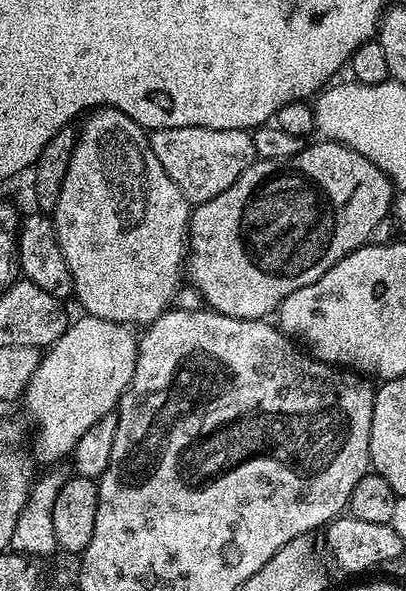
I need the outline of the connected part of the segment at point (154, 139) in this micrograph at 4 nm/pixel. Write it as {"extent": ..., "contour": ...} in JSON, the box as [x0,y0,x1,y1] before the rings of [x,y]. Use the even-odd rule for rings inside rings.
{"extent":[149,127,256,206],"contour":[[[204,127],[153,129],[149,140],[166,174],[182,190],[189,205],[195,206],[217,197],[248,169],[256,158],[252,135],[247,129],[214,130]]]}

